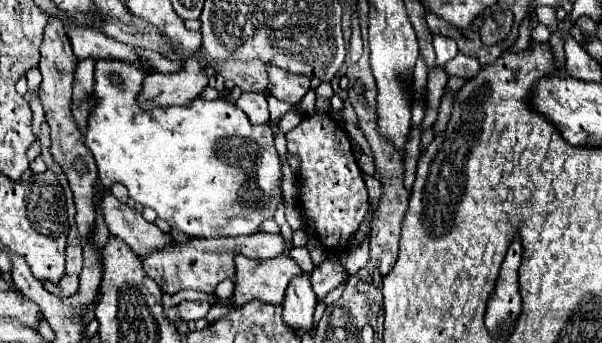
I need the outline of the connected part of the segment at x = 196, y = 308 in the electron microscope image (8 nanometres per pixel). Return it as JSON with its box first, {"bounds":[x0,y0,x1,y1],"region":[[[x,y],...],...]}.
{"bounds":[176,301,210,321],"region":[[[182,301],[182,303],[176,305],[176,309],[178,309],[178,313],[184,321],[202,319],[202,317],[206,317],[210,303],[208,301]]]}

